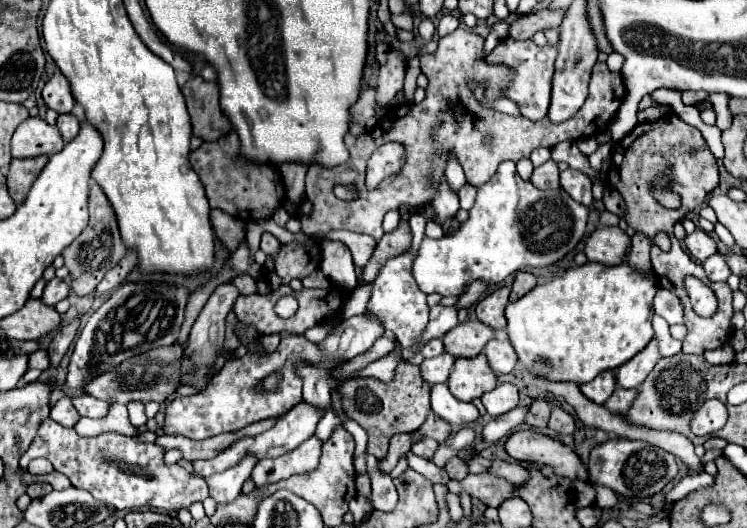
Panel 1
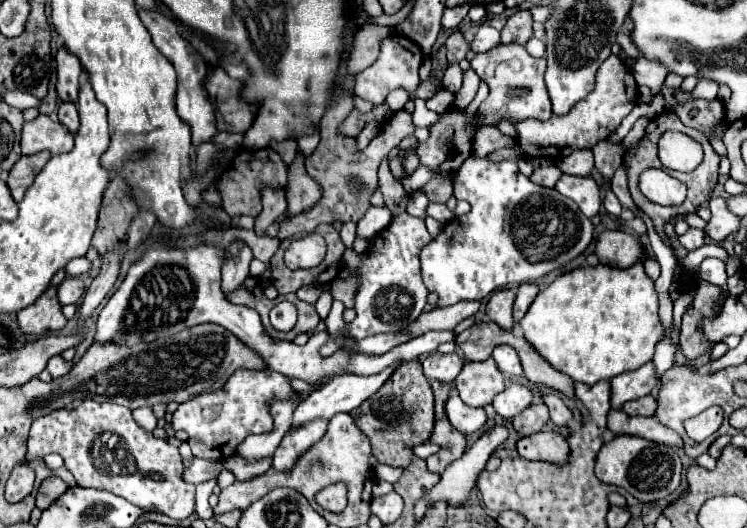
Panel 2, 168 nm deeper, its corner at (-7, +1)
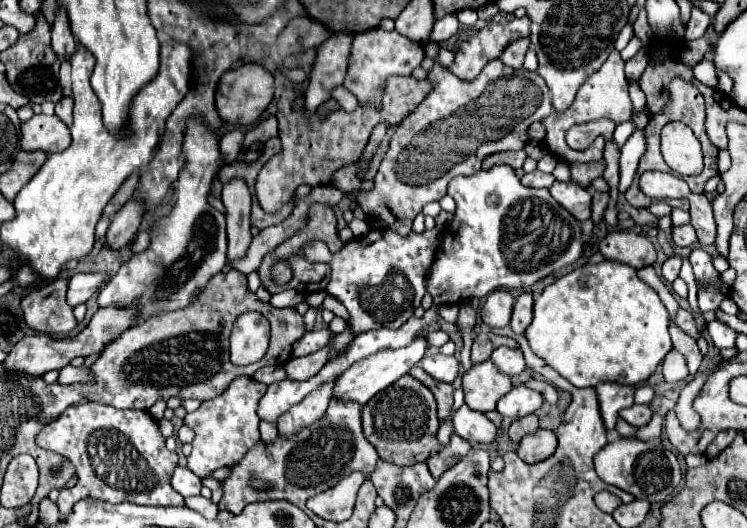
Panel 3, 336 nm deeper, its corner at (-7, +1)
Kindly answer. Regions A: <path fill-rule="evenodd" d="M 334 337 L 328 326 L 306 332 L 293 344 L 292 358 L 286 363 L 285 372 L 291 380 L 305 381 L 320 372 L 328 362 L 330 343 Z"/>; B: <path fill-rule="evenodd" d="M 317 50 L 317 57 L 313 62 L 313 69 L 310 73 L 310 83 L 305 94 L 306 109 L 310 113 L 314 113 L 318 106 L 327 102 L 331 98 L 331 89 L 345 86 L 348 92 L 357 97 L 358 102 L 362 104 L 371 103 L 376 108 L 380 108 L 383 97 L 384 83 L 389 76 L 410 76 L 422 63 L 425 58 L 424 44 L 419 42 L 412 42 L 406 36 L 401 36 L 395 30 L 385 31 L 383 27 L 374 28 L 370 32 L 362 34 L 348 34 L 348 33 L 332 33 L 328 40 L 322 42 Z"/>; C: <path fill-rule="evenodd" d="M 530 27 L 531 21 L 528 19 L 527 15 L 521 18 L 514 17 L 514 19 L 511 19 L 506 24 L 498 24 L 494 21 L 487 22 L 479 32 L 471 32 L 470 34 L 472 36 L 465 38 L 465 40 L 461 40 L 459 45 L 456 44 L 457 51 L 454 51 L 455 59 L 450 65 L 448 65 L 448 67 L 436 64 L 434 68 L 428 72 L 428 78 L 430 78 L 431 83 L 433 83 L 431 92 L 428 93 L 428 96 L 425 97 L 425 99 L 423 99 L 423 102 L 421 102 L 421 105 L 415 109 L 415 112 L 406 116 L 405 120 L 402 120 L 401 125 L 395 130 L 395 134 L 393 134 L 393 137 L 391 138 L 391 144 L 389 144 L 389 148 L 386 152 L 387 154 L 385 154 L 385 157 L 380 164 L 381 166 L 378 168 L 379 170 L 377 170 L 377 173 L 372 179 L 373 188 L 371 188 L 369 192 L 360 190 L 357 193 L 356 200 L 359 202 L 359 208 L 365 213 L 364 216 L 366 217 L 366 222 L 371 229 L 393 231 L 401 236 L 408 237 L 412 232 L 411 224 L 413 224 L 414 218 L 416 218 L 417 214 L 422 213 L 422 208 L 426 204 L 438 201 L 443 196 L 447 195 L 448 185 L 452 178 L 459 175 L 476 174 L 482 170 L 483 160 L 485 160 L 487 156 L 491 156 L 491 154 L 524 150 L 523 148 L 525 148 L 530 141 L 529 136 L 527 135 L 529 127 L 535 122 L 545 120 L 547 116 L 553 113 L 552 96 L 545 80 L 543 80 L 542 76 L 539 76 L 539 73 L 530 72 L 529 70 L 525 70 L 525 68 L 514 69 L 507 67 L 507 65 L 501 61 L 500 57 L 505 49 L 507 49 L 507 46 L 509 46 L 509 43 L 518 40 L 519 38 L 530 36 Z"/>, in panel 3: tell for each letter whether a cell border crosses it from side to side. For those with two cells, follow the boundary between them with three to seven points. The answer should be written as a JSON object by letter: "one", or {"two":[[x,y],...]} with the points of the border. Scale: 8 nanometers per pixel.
{"A":{"two":[[329,345],[325,345],[312,354],[292,357]]},"B":{"two":[[353,35],[350,41],[346,71],[342,84]]},"C":{"two":[[499,59],[491,59],[470,80],[461,79],[452,73],[448,67]]}}

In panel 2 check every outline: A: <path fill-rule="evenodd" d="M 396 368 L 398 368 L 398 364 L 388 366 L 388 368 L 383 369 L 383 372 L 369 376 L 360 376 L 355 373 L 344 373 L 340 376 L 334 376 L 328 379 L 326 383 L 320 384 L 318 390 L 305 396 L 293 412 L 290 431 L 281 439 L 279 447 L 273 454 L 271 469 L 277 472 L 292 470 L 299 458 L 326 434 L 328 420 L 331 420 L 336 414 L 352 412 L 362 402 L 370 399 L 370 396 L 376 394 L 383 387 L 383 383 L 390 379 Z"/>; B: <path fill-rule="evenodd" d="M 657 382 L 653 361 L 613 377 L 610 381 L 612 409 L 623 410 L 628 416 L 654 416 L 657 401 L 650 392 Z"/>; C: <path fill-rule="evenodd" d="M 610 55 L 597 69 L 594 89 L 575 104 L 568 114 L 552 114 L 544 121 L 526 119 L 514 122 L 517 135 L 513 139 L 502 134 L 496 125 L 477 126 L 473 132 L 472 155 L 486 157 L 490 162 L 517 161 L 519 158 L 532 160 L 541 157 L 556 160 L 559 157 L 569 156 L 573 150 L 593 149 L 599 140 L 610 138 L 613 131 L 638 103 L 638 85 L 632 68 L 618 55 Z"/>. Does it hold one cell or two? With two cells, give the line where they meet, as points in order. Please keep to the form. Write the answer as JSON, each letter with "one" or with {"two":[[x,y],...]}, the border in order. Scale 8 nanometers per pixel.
{"A":{"two":[[327,421],[325,419],[313,419],[290,431]]},"B":{"two":[[649,393],[626,401],[620,409]]},"C":{"two":[[512,139],[512,144],[493,149],[486,157]]}}

